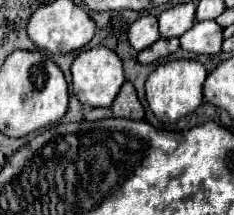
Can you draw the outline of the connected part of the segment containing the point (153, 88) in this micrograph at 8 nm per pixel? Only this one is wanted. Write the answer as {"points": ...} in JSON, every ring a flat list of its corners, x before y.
{"points":[[176,60,160,64,146,80,146,102,154,116,164,122,174,122,174,118,182,118,194,112,202,104,202,84,206,78,206,70,202,64,194,60]]}

